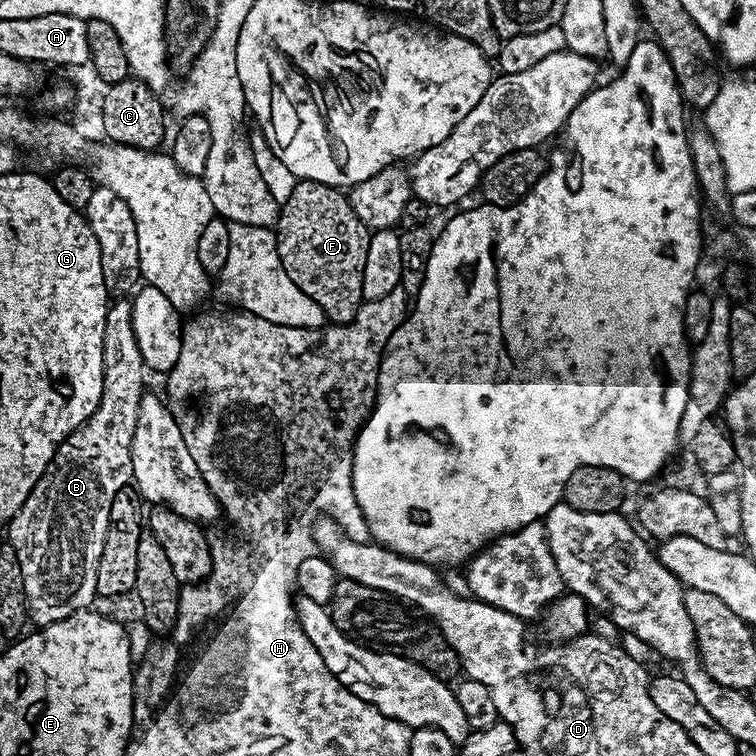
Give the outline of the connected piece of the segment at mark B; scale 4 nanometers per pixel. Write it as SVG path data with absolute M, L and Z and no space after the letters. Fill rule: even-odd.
M116 298L108 305L106 334L102 334L102 366L104 367L104 393L98 402L98 410L94 410L94 414L90 414L90 418L85 424L81 424L78 430L74 430L57 446L56 453L52 459L52 465L44 471L42 478L38 478L38 482L34 488L27 492L28 497L26 498L26 502L22 502L22 506L11 516L6 525L6 531L8 531L6 540L18 554L18 562L22 566L24 596L28 599L28 614L31 623L36 626L53 624L59 620L70 618L70 614L83 612L93 607L92 600L95 601L97 599L98 562L102 558L102 546L106 542L106 530L110 522L110 506L114 502L114 494L118 494L120 488L129 487L132 479L132 439L134 438L134 426L138 422L140 403L144 395L146 395L146 388L144 388L146 369L144 359L142 358L142 350L138 350L138 338L134 338L131 299Z

